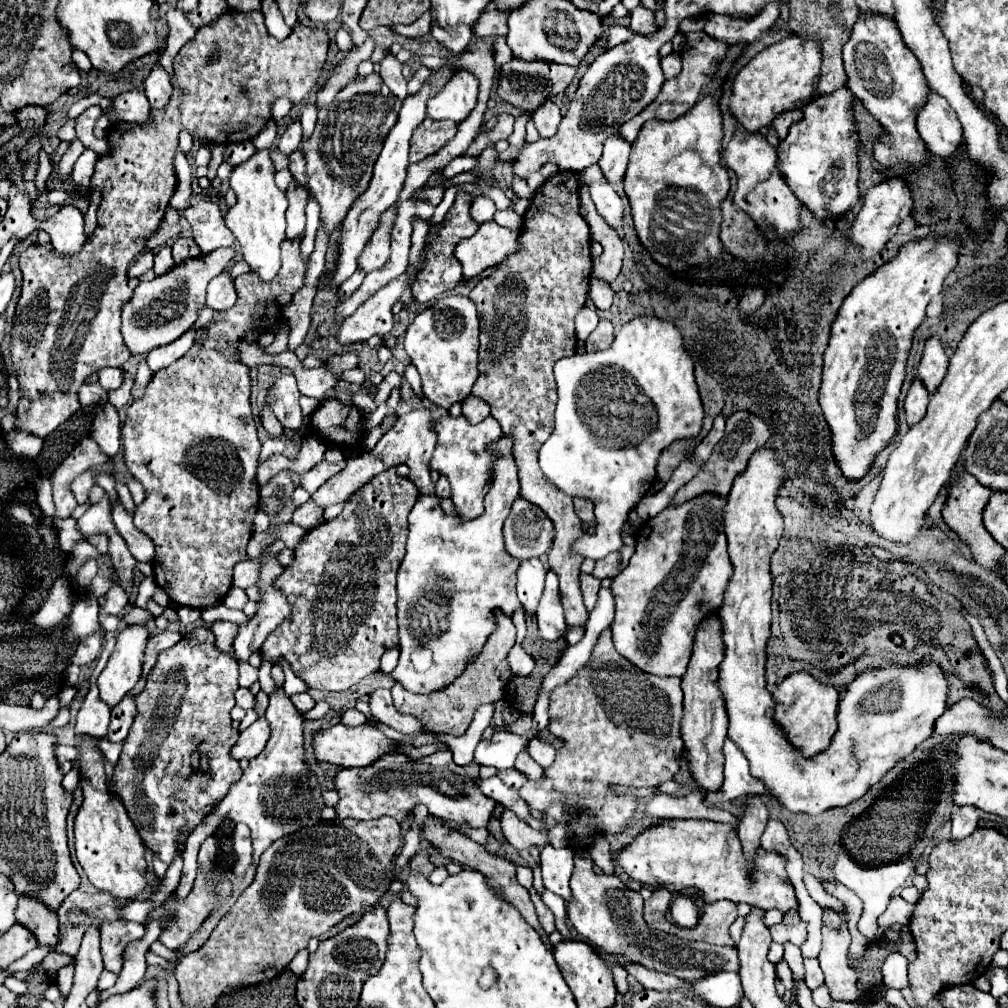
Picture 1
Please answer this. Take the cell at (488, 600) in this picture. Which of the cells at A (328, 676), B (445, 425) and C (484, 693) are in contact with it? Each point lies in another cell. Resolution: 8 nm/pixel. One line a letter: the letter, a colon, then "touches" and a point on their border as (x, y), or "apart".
A: touches (399, 568)
B: touches (488, 483)
C: touches (468, 663)

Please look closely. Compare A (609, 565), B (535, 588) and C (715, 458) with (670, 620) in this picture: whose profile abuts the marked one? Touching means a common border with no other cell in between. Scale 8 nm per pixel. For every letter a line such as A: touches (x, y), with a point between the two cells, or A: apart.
A: touches (619, 572)
B: apart
C: touches (698, 495)

